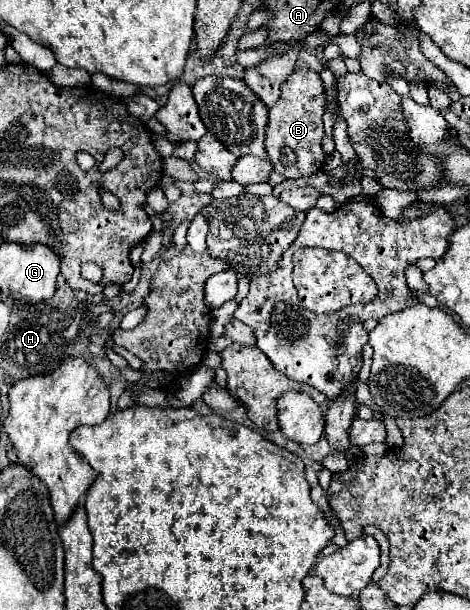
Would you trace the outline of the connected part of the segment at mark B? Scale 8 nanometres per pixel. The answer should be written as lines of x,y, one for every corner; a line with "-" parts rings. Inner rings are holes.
301,69
292,73
274,108
270,108
270,124
266,128
266,152
272,160
274,171
286,179
310,176
321,170
326,160
322,150
322,114
324,114
324,86
319,73

